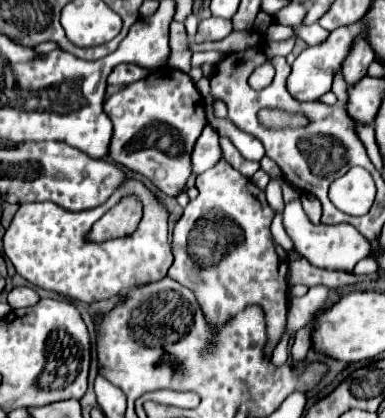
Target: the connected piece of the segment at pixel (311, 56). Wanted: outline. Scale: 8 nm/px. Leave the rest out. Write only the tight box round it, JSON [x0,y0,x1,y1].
[287,19,363,101]

